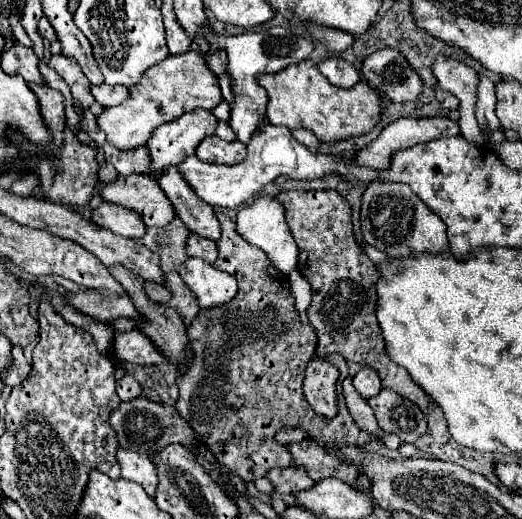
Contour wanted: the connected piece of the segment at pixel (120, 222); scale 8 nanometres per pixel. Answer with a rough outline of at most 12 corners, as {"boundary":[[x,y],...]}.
{"boundary":[[103,202],[91,220],[125,238],[141,238],[145,224],[127,208]]}

